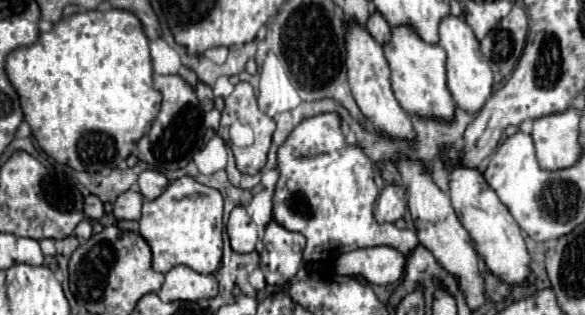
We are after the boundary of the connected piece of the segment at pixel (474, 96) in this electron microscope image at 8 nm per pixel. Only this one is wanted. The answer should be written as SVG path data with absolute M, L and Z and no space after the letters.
M447 16L439 26L439 44L447 52L447 84L451 96L461 110L475 116L493 94L493 72L481 56L479 40L473 36L471 28L465 24L463 18Z

